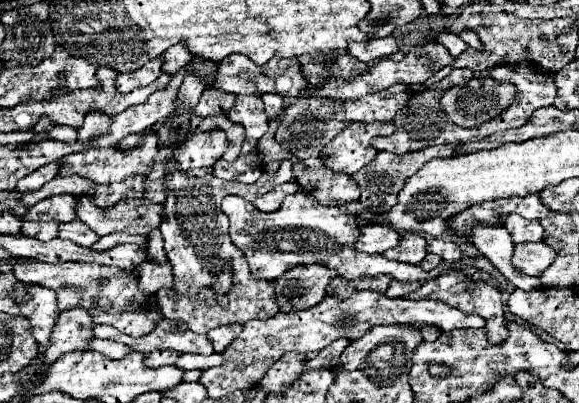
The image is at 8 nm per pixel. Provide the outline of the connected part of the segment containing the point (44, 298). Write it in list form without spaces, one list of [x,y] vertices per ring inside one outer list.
[[[28,286],[32,298],[20,304],[22,316],[26,316],[32,324],[32,334],[42,348],[50,344],[52,328],[58,320],[56,308],[56,292],[42,288],[42,286]]]

